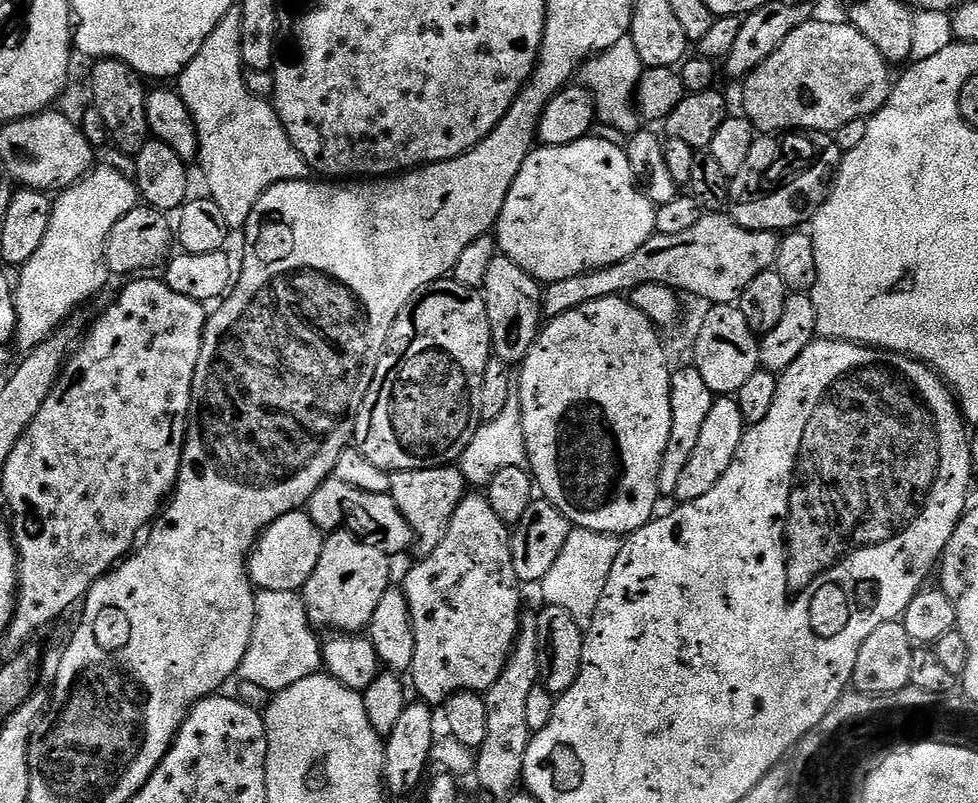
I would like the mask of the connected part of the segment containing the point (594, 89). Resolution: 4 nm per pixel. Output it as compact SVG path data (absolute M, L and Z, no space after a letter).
M626 35L614 46L605 52L599 53L595 58L587 61L582 68L583 87L588 89L596 104L596 117L603 127L618 130L626 138L641 131L642 117L634 103L636 87L645 74L642 58L638 56L638 49L634 46L631 35Z

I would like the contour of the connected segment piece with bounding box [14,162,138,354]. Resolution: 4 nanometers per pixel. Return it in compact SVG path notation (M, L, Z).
M108 163L93 167L87 176L76 184L64 189L52 201L52 217L46 230L46 238L42 238L42 246L34 250L34 254L19 269L20 281L14 284L16 302L16 334L14 348L20 354L33 352L42 342L55 336L64 320L79 304L92 300L110 281L110 273L106 264L106 242L110 238L110 230L114 230L121 218L126 218L130 210L138 207L138 189L135 179L126 177Z

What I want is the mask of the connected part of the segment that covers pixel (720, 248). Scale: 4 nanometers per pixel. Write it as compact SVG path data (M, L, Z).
M709 212L704 215L692 229L683 234L657 234L645 244L617 264L606 268L599 268L594 272L583 272L574 278L564 278L562 282L554 282L543 289L544 314L548 320L558 318L570 310L578 310L578 306L598 302L598 298L624 296L631 294L638 286L647 284L661 284L667 288L674 288L681 294L689 292L700 300L708 300L709 305L736 304L744 293L744 288L758 278L758 274L769 271L775 265L776 256L780 252L781 237L775 232L762 230L746 230L732 220L731 215L724 212Z

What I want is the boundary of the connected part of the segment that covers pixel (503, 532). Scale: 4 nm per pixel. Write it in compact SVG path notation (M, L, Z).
M465 495L458 510L454 510L446 538L442 538L439 546L419 562L421 564L414 565L402 581L414 630L414 662L410 677L420 695L417 697L429 706L443 706L460 692L487 693L508 665L516 637L520 635L522 583L514 574L509 525L494 514L487 495Z

